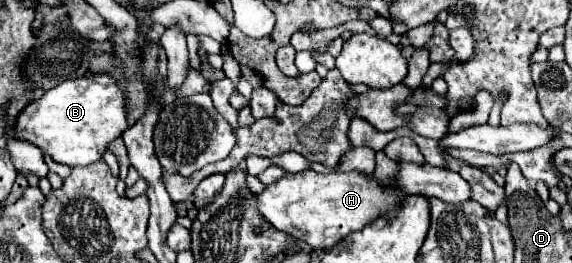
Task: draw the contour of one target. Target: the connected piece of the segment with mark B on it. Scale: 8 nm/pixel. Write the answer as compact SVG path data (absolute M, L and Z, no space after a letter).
M92 73L80 79L68 79L40 99L30 103L16 119L16 137L24 139L44 153L50 153L56 163L68 167L86 167L100 161L108 145L122 137L128 129L126 97L110 73Z

